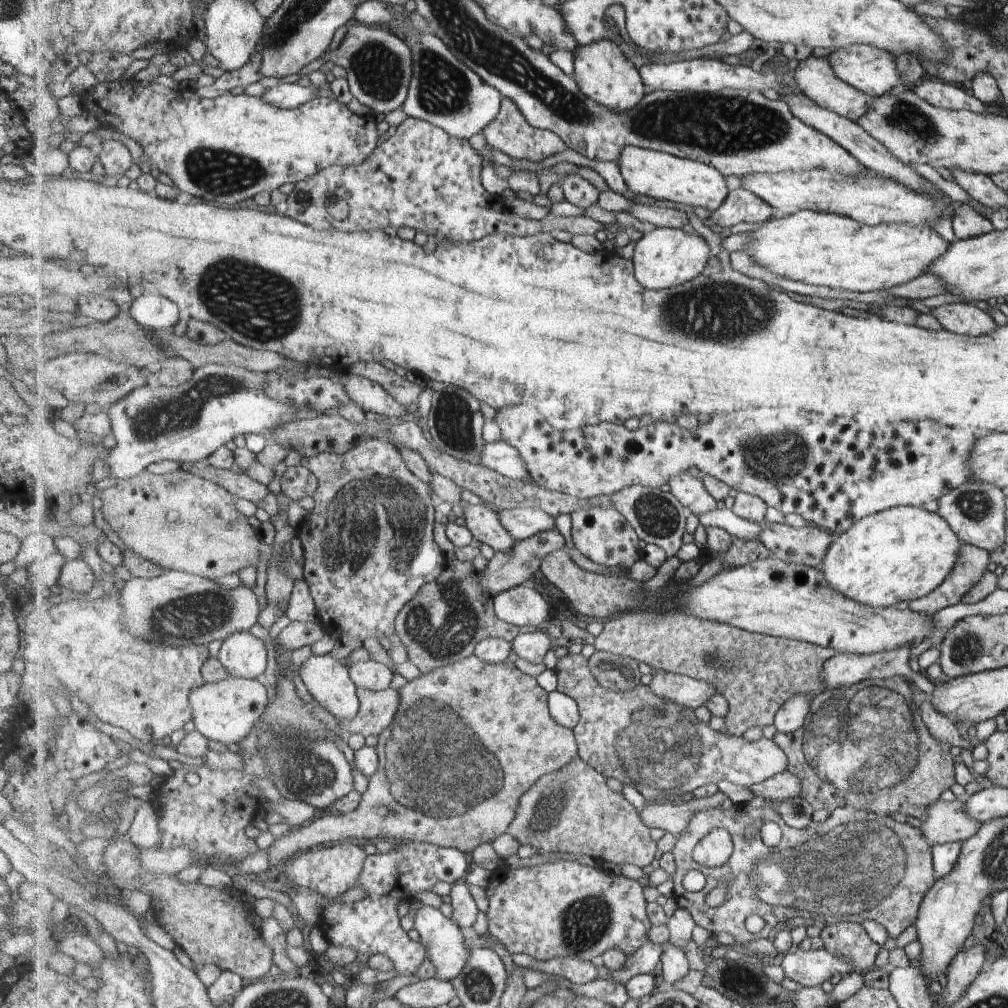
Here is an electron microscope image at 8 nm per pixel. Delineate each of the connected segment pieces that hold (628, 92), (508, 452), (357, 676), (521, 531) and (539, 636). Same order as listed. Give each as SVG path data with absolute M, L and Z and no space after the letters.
M601 39L590 45L579 46L573 58L573 76L580 89L593 102L600 102L611 110L625 112L634 109L645 98L645 83L639 66L627 58L621 43Z
M505 441L485 443L479 462L507 478L517 481L531 478L519 451Z
M371 659L349 664L349 667L351 678L359 689L382 691L391 686L393 672L381 662Z
M539 507L500 508L498 515L504 529L517 542L555 530L555 519Z
M544 628L528 629L521 633L513 642L513 651L521 658L541 664L545 654L553 646L553 640Z

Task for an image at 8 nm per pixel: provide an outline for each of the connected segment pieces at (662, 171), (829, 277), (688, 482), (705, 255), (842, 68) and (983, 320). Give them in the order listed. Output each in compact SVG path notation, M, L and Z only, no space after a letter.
M635 145L626 146L617 162L626 186L635 194L644 194L657 200L669 200L687 204L692 208L703 208L716 211L723 206L730 193L725 178L715 167L701 161L682 159L671 153L653 151Z
M810 210L767 221L751 232L753 240L745 251L762 267L803 284L853 292L889 290L920 277L951 244L925 224L864 225L845 215Z
M696 471L678 474L668 482L666 488L695 515L711 512L721 506L715 495L705 490L700 476Z
M656 227L636 243L634 254L635 276L645 288L671 289L697 278L711 258L711 248L698 233L671 227Z
M855 43L835 50L827 58L839 78L872 97L885 95L899 82L893 56L879 47Z
M948 303L931 307L933 315L941 329L963 336L979 336L997 329L997 325L985 311L967 303Z

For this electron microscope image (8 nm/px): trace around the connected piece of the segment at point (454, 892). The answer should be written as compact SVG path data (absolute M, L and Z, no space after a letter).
M467 880L457 881L452 885L449 895L450 904L453 908L452 920L463 928L473 926L477 920L479 908L477 908L477 902L471 894L469 882Z

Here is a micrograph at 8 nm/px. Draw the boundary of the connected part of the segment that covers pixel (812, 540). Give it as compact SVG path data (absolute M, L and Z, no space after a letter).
M783 523L762 524L760 539L773 556L796 565L821 569L834 534L817 525L794 528Z

